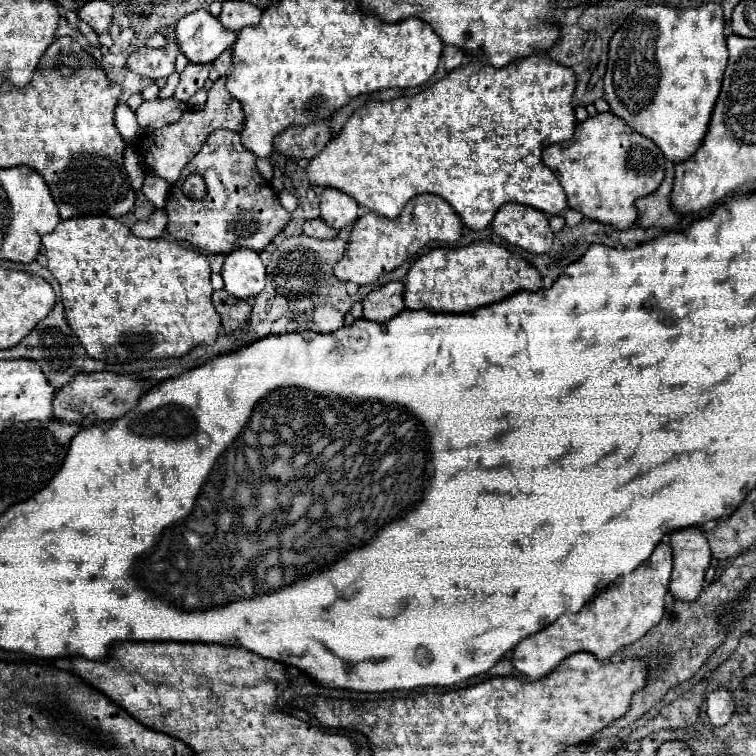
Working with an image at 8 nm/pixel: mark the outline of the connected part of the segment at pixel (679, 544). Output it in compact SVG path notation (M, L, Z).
M686 528L672 534L670 546L674 556L670 594L676 600L696 600L712 560L708 540L700 528Z

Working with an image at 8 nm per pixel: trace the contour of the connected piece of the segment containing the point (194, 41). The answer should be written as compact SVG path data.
M196 10L180 18L174 26L180 52L194 64L210 64L236 42L236 34L226 30L208 10Z

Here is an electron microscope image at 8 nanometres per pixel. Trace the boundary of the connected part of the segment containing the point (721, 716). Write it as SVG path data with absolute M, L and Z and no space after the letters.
M718 688L714 690L708 700L706 700L706 714L712 724L722 726L732 718L732 712L736 708L736 702L732 698L732 692L728 688Z

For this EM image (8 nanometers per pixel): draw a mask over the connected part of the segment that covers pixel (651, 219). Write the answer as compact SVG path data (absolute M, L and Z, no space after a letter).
M668 166L666 178L660 184L660 188L654 194L636 200L636 208L640 212L638 226L642 226L642 228L672 228L682 220L682 214L678 214L670 204L672 182L674 182L674 170L672 170L672 166Z

